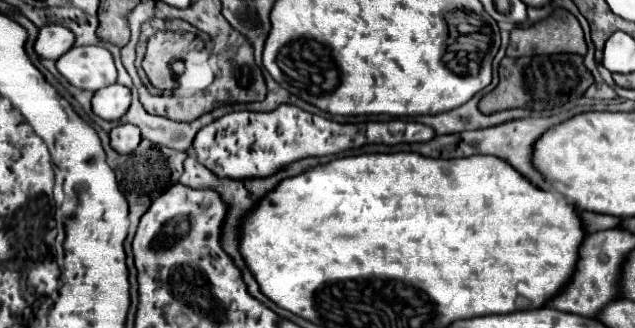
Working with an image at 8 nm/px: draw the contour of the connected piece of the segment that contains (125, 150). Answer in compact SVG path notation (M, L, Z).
M118 125L110 131L110 145L116 153L128 155L132 153L140 143L140 133L138 127L134 125Z

